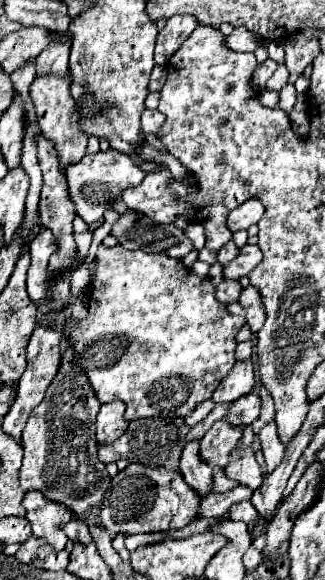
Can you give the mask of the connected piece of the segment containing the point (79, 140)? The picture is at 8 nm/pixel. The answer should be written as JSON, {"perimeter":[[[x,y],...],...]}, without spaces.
{"perimeter":[[[66,73],[62,77],[58,77],[58,75],[36,77],[30,87],[30,97],[32,97],[34,109],[38,115],[40,129],[46,139],[52,139],[56,143],[56,151],[58,151],[62,167],[66,167],[68,163],[80,161],[86,155],[86,145],[88,145],[88,137],[84,135],[84,131],[80,131],[80,125],[78,125],[80,117],[78,117],[74,99],[70,95],[70,85],[72,85],[72,81],[70,81],[70,75]]]}

